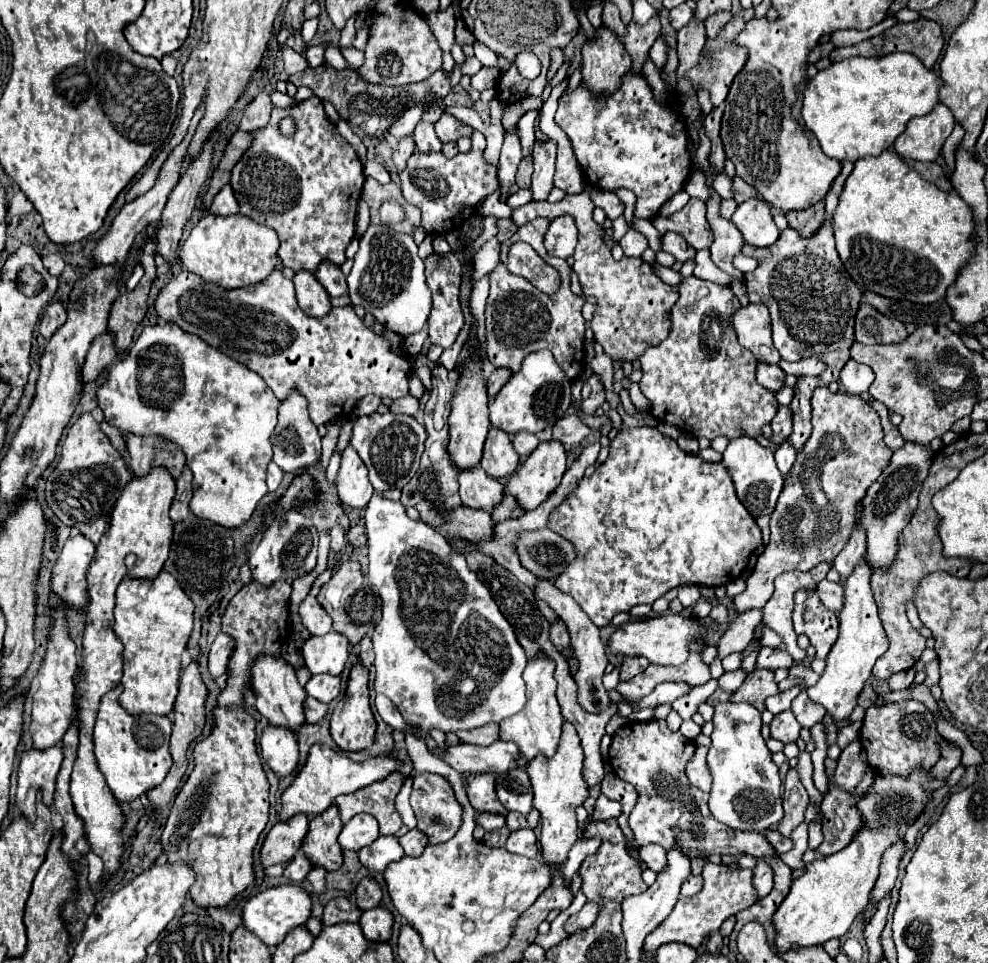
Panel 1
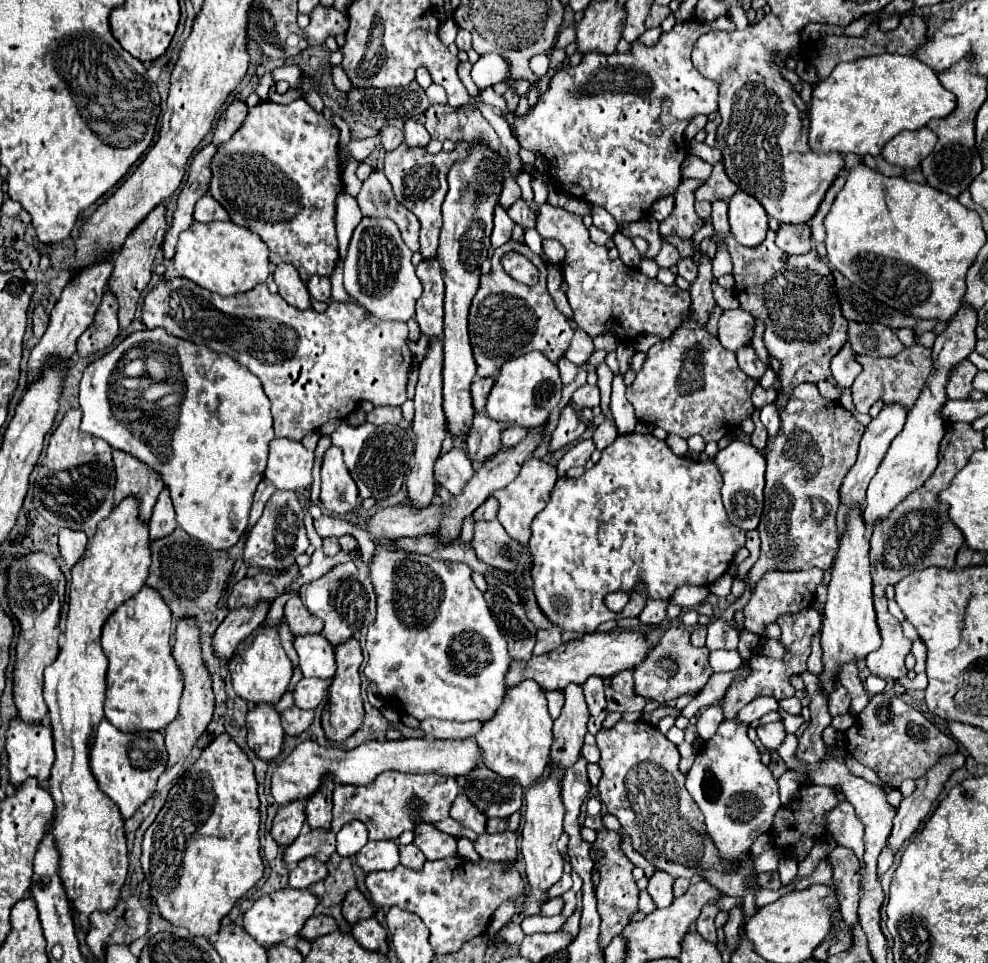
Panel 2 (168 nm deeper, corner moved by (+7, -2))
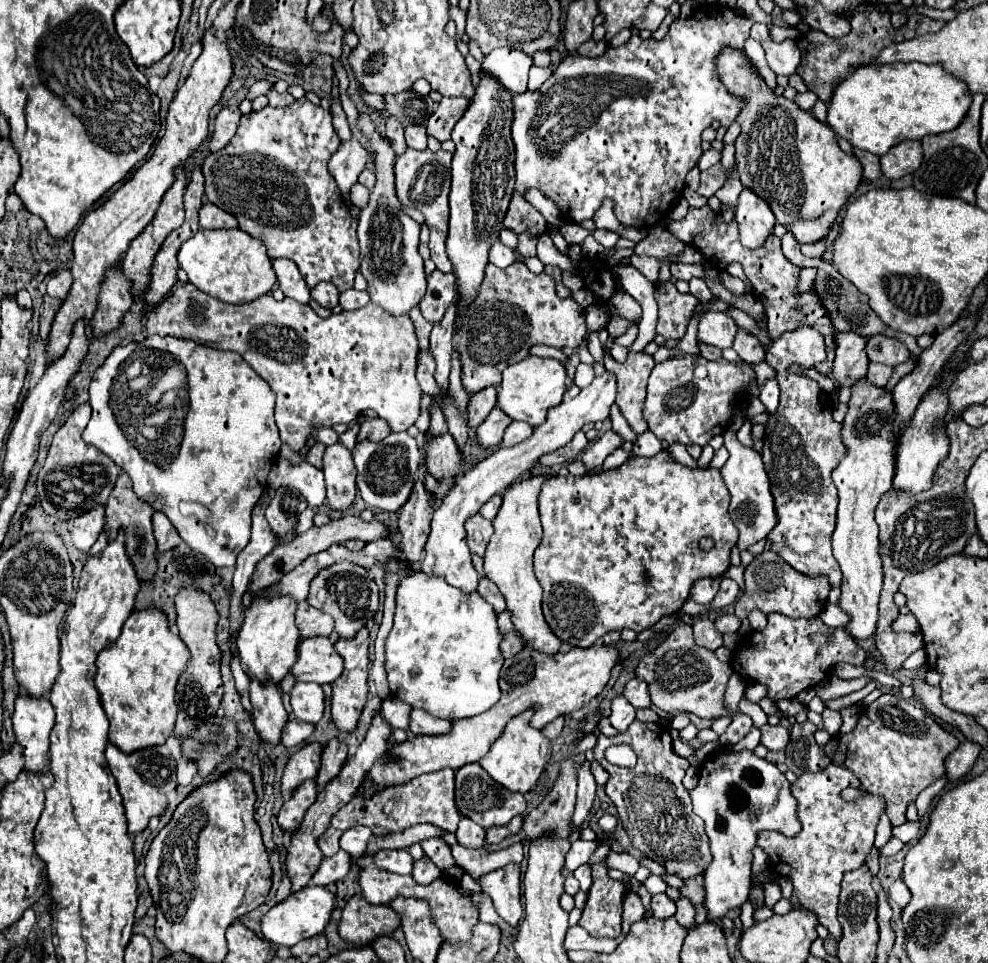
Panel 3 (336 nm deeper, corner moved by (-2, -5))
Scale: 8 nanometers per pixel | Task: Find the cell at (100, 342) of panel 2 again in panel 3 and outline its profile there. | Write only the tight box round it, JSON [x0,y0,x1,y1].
[91,266,133,334]

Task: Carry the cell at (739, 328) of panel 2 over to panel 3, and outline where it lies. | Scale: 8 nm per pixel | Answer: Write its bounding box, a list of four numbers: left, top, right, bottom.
[697,312,737,350]

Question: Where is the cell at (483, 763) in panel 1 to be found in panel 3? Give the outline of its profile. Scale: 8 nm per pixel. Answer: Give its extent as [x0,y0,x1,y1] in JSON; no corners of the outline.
[281,742,323,800]

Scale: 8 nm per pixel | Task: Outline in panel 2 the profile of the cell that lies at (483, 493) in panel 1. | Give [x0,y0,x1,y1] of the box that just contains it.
[436,447,472,495]

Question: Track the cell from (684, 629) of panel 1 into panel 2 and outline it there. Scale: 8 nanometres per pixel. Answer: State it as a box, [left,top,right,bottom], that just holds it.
[506,629,654,691]

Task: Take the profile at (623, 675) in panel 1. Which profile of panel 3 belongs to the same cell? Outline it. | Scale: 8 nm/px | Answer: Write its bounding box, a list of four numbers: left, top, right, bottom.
[623,678,651,708]

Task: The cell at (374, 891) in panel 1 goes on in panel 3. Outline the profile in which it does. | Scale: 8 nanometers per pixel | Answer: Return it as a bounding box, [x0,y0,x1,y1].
[339,894,401,946]

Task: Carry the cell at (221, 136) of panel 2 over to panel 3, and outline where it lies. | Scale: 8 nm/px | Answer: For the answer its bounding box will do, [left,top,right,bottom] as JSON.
[209,104,241,152]

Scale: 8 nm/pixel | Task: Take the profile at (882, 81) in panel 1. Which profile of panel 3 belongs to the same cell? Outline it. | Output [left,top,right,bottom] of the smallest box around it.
[827,64,971,156]

